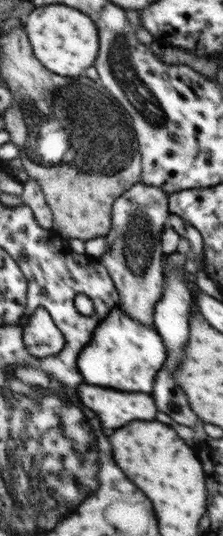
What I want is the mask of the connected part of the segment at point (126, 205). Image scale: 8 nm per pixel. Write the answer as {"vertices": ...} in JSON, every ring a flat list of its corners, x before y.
{"vertices":[[142,182,126,190,114,202,112,228,104,236,108,250,99,258,108,269,119,294,116,307,144,326,153,326,154,306,163,293,162,260,166,254,161,249,161,236,164,228,169,225,168,197,161,188]]}

